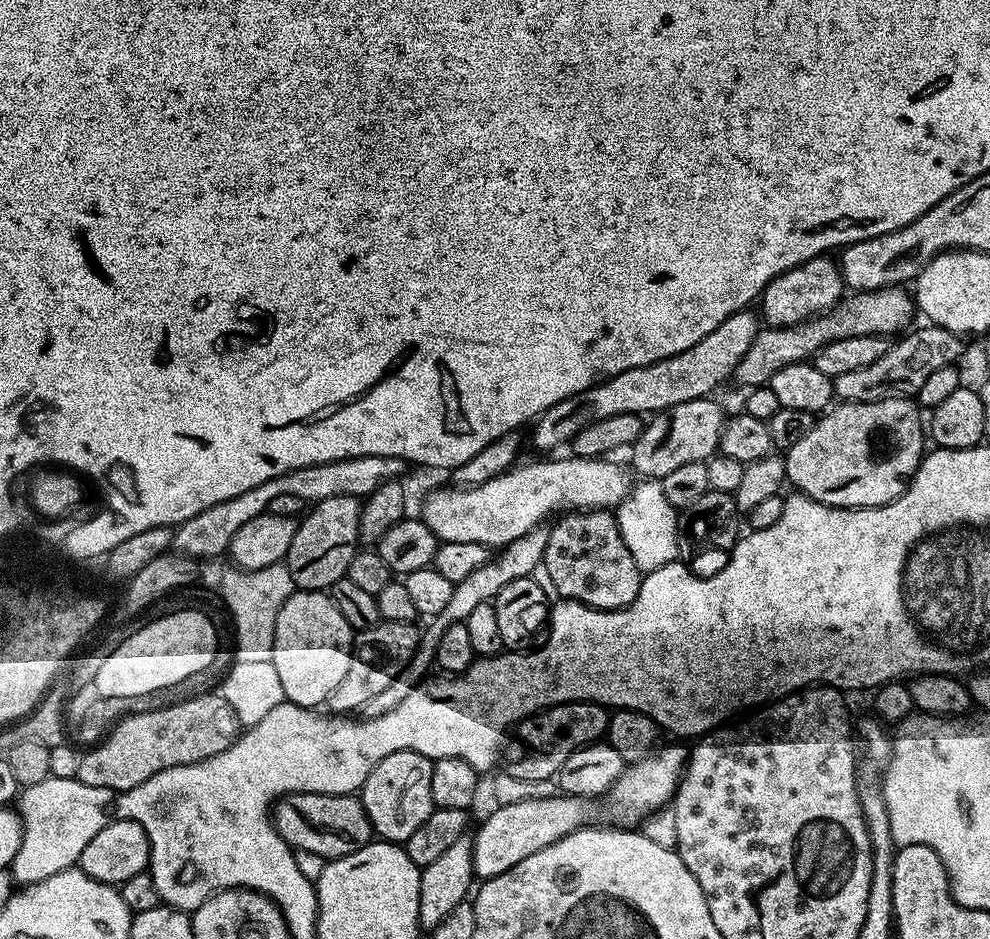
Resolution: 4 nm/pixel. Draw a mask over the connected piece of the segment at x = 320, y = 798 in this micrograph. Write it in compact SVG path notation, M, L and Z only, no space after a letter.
M293 792L291 796L281 796L274 805L274 823L276 833L284 839L287 847L296 852L309 852L324 857L325 861L337 860L339 856L354 854L354 850L362 850L362 846L373 843L372 823L364 809L359 795L331 796L330 794L314 794L313 792Z

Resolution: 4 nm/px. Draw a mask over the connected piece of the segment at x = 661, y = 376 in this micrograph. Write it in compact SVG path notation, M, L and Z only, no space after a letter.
M698 342L670 358L623 371L603 384L580 391L547 408L535 421L532 444L544 451L541 453L548 454L551 448L571 445L572 439L579 432L586 430L586 426L594 426L594 422L602 422L602 418L624 413L639 416L645 415L644 412L657 414L682 402L707 397L714 392L714 388L719 389L723 384L720 368L704 368L704 344Z

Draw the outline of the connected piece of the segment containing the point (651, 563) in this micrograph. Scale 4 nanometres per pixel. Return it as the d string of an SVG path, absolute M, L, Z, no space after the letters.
M641 479L621 502L618 519L622 542L626 542L626 550L630 550L641 573L653 572L677 559L680 536L676 525L678 512L670 506L670 502L666 502L659 479Z

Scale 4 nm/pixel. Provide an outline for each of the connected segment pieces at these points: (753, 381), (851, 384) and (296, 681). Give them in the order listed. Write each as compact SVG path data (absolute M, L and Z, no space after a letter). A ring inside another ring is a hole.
M897 286L879 288L873 292L852 292L847 298L841 299L835 307L811 320L802 321L801 324L790 325L788 328L761 327L753 345L738 362L734 373L735 383L751 389L767 385L774 378L774 374L782 370L782 366L807 361L815 357L824 345L835 340L851 336L888 338L891 337L891 332L903 333L909 327L907 324L911 322L912 312L914 313L913 297L909 293L907 296L904 291L903 287Z
M935 326L927 327L901 335L897 339L901 340L888 347L878 362L870 362L870 366L862 366L862 370L849 370L834 377L832 391L835 399L846 404L861 404L891 396L915 397L922 382L926 382L934 370L942 370L942 366L947 364L955 365L966 347L965 341L955 332Z
M297 590L292 597L278 610L278 622L274 626L274 650L271 662L278 670L279 681L282 682L284 699L289 704L297 704L303 708L315 709L323 705L329 694L346 678L346 670L350 666L354 629L346 618L342 618L342 610L333 602L327 591L309 592Z

